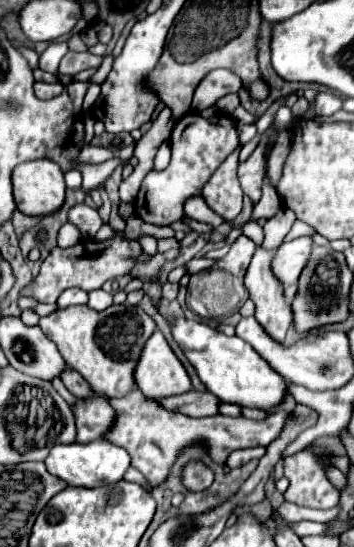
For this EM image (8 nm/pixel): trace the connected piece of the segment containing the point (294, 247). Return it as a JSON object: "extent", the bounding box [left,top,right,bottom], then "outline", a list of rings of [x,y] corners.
{"extent":[271,236,313,286],"outline":[[[309,236],[291,240],[291,242],[283,242],[279,246],[279,250],[275,252],[275,258],[271,262],[271,270],[273,270],[275,278],[279,278],[279,282],[283,282],[283,286],[297,284],[299,274],[311,254],[311,246],[313,246],[313,242]]]}

